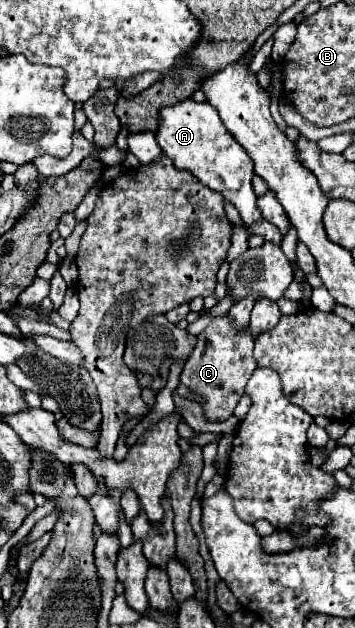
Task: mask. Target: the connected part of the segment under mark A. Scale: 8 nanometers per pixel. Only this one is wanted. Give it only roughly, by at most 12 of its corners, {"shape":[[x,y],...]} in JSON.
{"shape":[[216,108],[160,110],[156,140],[178,170],[262,220],[254,162]]}

